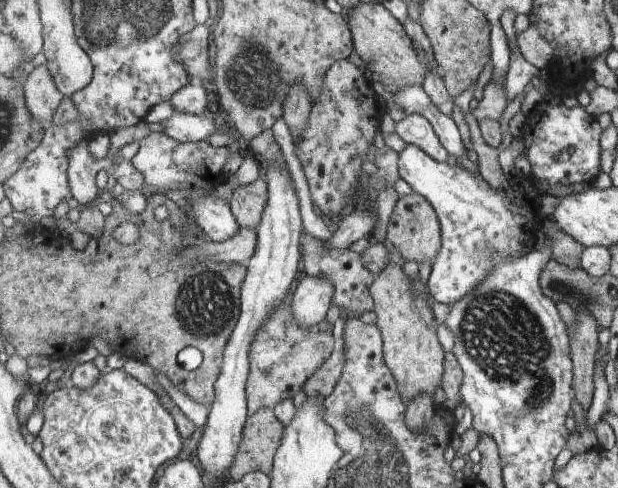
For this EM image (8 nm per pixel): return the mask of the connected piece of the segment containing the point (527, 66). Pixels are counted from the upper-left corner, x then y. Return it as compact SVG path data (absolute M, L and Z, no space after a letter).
M515 32L508 34L508 40L510 40L510 46L512 46L511 67L505 80L509 102L512 102L516 96L524 93L526 86L532 82L532 78L539 77L542 72L522 56L522 52L520 52L516 43Z

